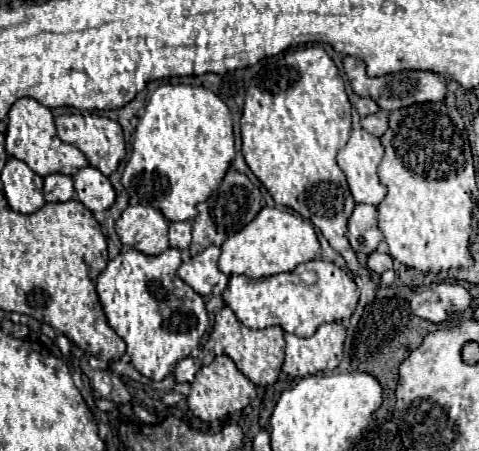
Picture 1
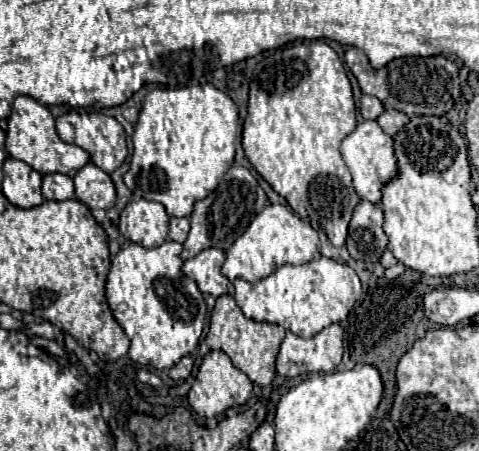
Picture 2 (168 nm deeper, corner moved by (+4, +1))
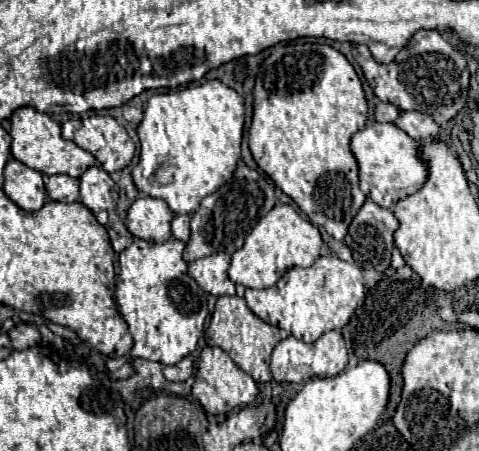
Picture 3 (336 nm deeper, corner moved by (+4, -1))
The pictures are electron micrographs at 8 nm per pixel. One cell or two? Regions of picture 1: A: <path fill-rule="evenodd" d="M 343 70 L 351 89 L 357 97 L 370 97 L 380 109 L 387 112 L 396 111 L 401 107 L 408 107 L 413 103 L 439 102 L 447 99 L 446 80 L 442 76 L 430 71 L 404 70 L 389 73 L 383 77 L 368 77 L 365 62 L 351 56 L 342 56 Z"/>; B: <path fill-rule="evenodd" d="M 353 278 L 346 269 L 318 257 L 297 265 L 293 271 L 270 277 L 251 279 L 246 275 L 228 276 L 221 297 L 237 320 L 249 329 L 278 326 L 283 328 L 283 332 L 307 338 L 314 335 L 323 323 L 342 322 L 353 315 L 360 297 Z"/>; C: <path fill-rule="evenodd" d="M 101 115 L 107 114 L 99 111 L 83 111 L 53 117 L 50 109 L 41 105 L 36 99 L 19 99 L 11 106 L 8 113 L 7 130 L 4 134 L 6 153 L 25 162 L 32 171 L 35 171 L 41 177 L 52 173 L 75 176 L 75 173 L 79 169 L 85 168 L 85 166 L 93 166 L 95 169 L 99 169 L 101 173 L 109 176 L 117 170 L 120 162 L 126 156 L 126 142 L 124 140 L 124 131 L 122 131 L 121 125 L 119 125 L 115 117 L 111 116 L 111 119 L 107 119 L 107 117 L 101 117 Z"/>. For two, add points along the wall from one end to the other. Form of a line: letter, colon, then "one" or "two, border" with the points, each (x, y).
A: one
B: one
C: two, border (54, 117), (53, 122), (56, 134), (63, 141), (74, 145), (84, 155), (88, 165)

